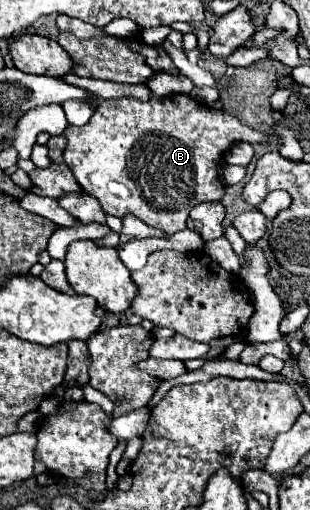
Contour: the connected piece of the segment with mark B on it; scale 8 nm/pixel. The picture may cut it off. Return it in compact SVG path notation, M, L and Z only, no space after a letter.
M172 94L162 98L152 96L148 102L130 98L104 100L88 124L82 128L68 126L64 134L68 138L68 146L64 150L66 164L70 166L82 190L94 196L106 214L118 218L134 214L144 224L166 234L176 234L186 228L188 214L196 204L216 202L224 196L224 188L218 182L216 164L234 142L266 142L270 138L264 132L244 126L232 114L212 110L210 106L196 102L188 94Z

